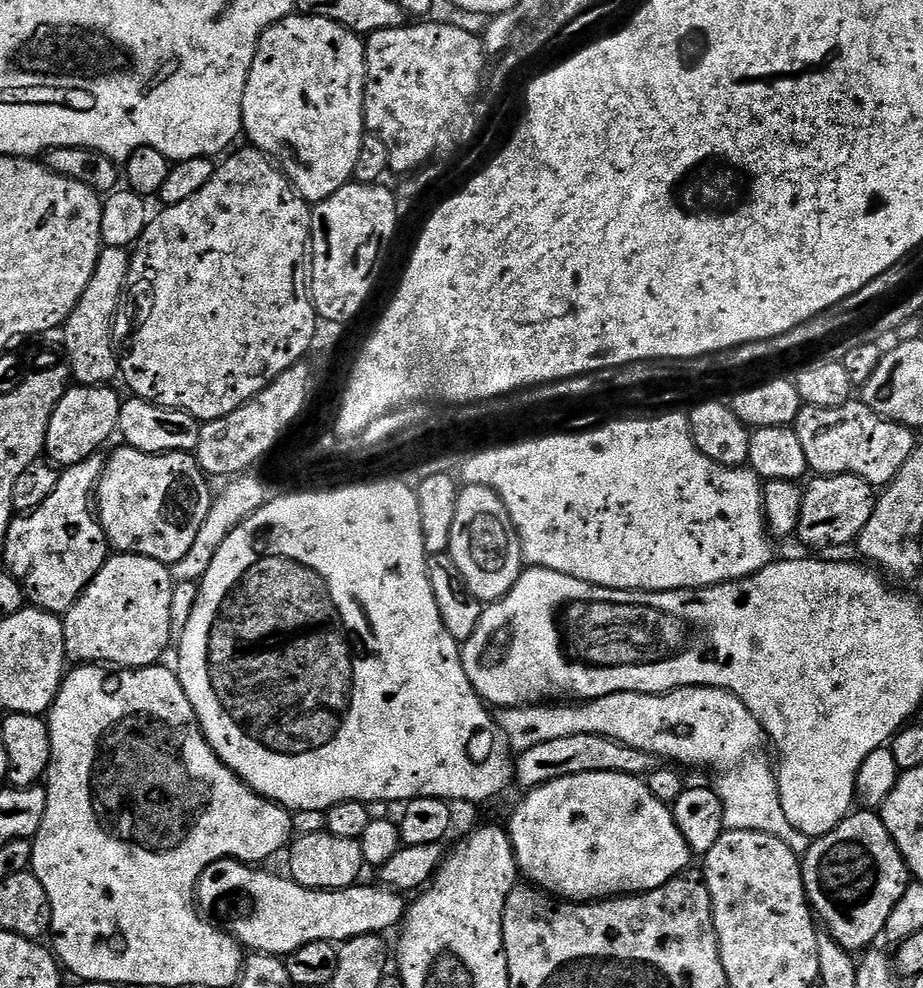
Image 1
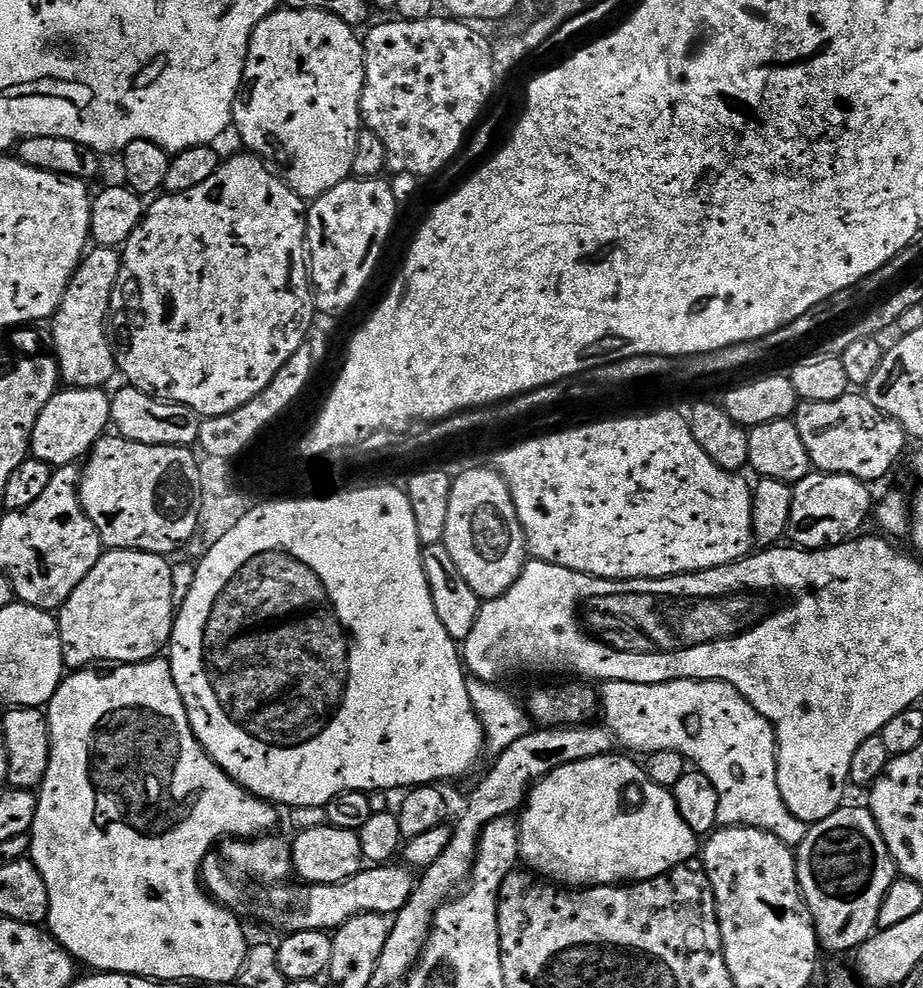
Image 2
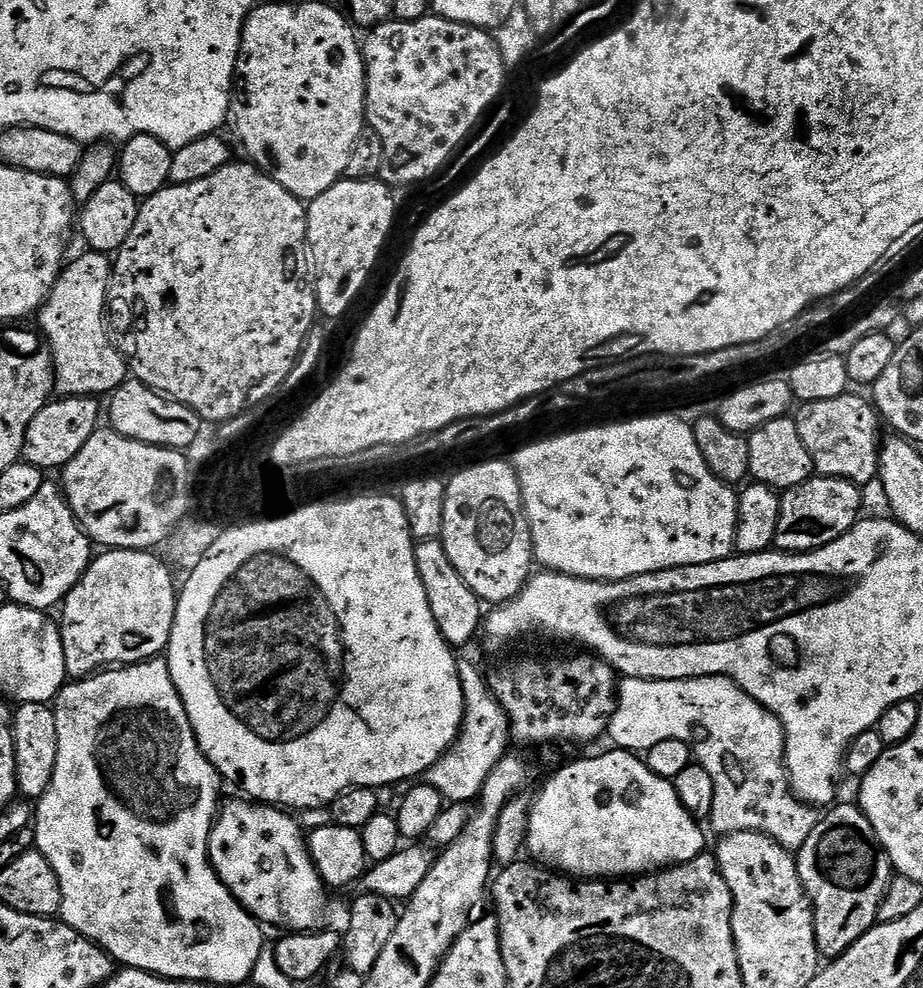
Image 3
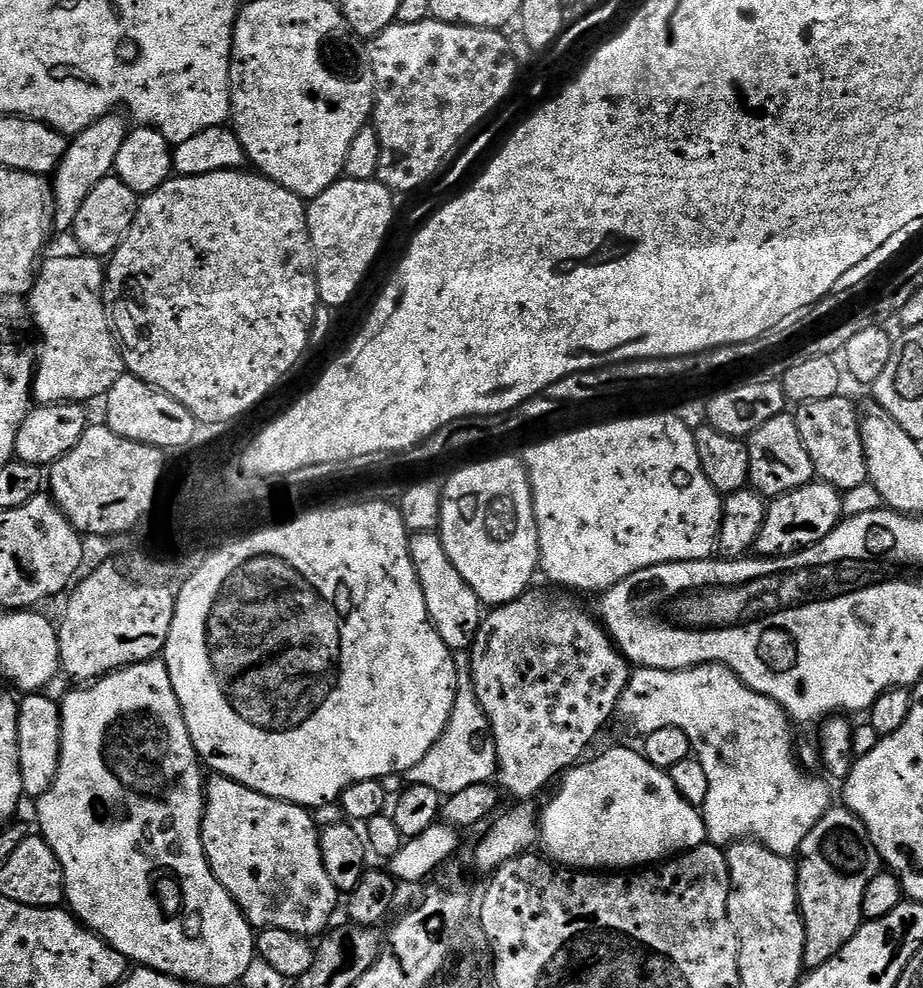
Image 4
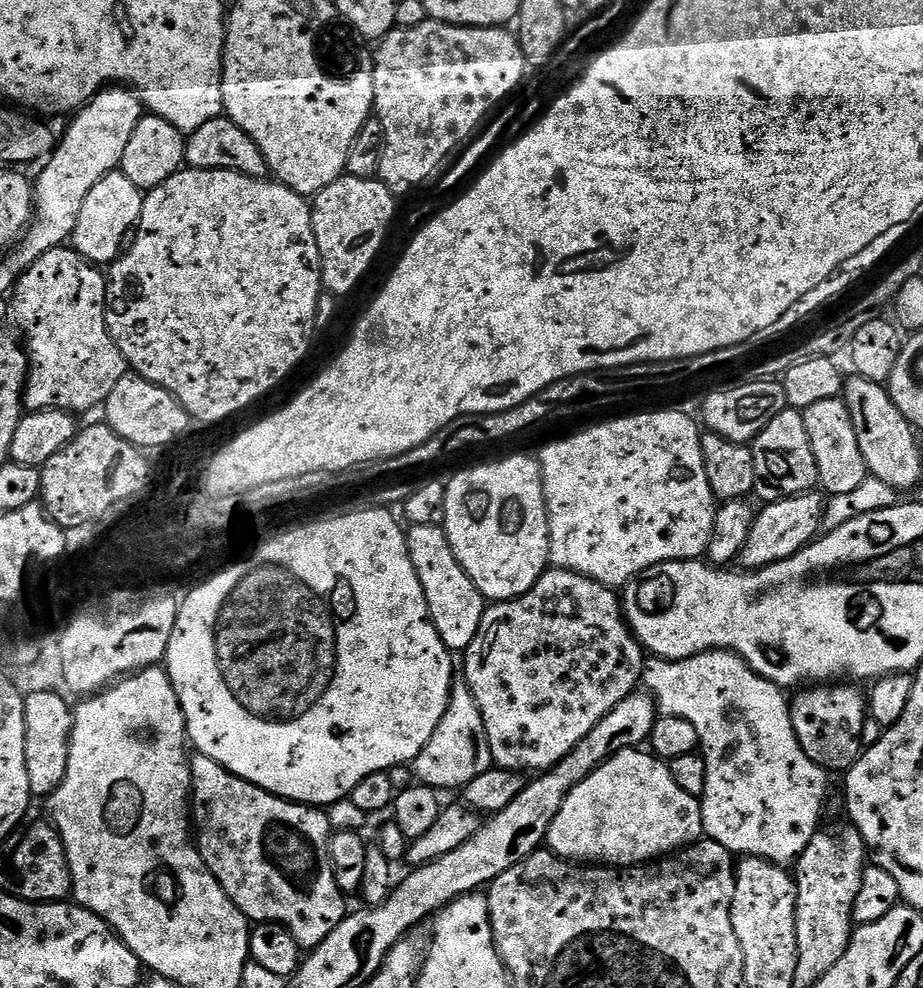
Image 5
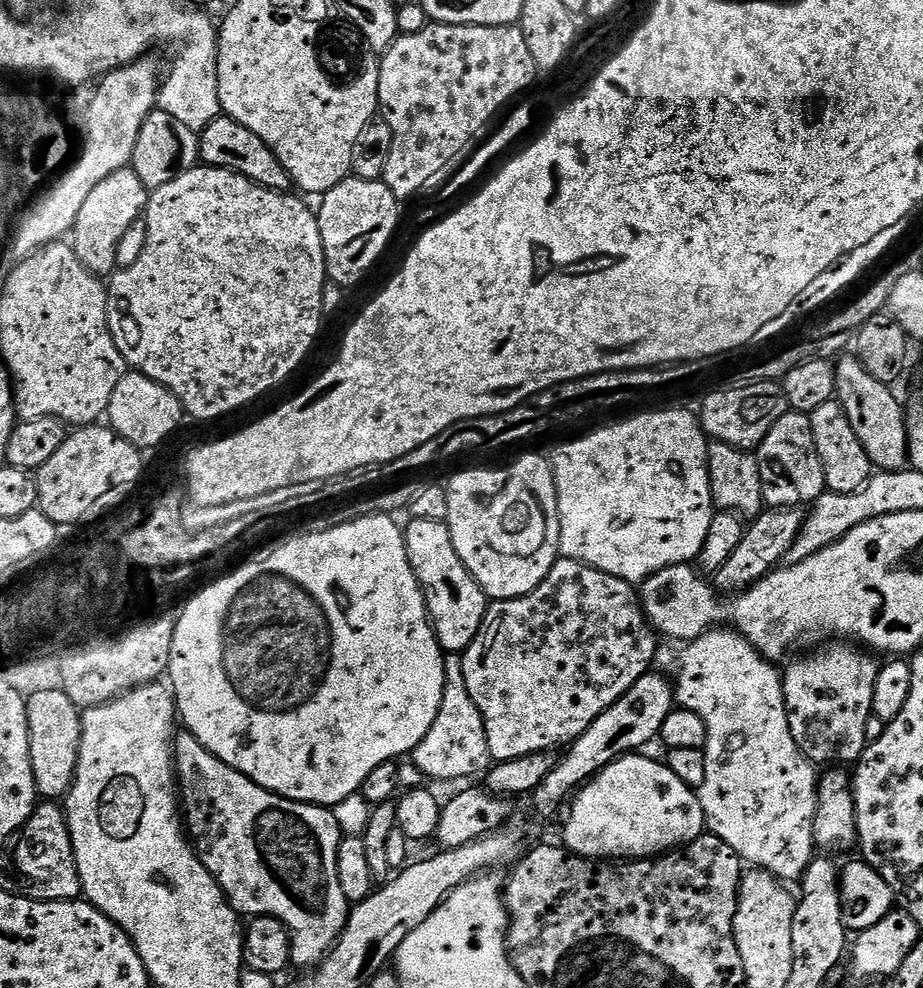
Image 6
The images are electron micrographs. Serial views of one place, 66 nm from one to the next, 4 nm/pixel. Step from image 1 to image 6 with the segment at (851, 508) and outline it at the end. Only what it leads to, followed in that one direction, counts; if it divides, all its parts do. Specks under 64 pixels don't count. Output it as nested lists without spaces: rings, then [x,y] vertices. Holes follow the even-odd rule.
[[[768,508],[747,525],[742,542],[730,554],[730,562],[714,573],[714,584],[721,593],[738,594],[757,584],[785,559],[803,530],[805,513],[800,508]]]

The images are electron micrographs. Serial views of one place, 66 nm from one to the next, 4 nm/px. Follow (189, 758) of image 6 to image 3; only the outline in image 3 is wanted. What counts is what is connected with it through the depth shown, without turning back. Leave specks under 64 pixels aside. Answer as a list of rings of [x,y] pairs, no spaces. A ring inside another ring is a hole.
[[[248,798],[239,799],[225,803],[212,826],[208,839],[208,861],[212,863],[213,873],[261,925],[273,924],[289,933],[313,931],[324,916],[330,892],[308,853],[305,829],[301,828],[299,819],[291,811]]]

